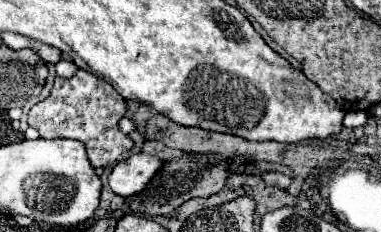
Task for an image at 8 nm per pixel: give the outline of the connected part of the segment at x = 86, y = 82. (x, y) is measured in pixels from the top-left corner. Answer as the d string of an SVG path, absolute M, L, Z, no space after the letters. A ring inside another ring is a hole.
M79 70L69 80L55 78L51 94L29 110L27 124L47 140L71 138L83 142L91 166L105 168L123 158L133 146L131 138L119 130L119 120L123 118L125 110L125 100L113 90L111 84L101 82L101 78L87 70Z

